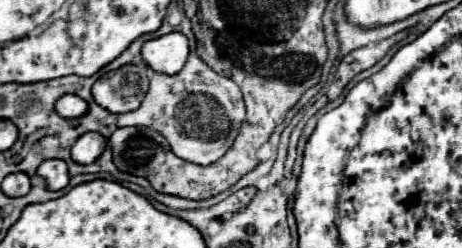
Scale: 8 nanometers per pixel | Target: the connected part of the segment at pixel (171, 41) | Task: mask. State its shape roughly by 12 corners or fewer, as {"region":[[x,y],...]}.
{"region":[[183,33],[145,41],[143,61],[157,73],[175,75],[189,55]]}

